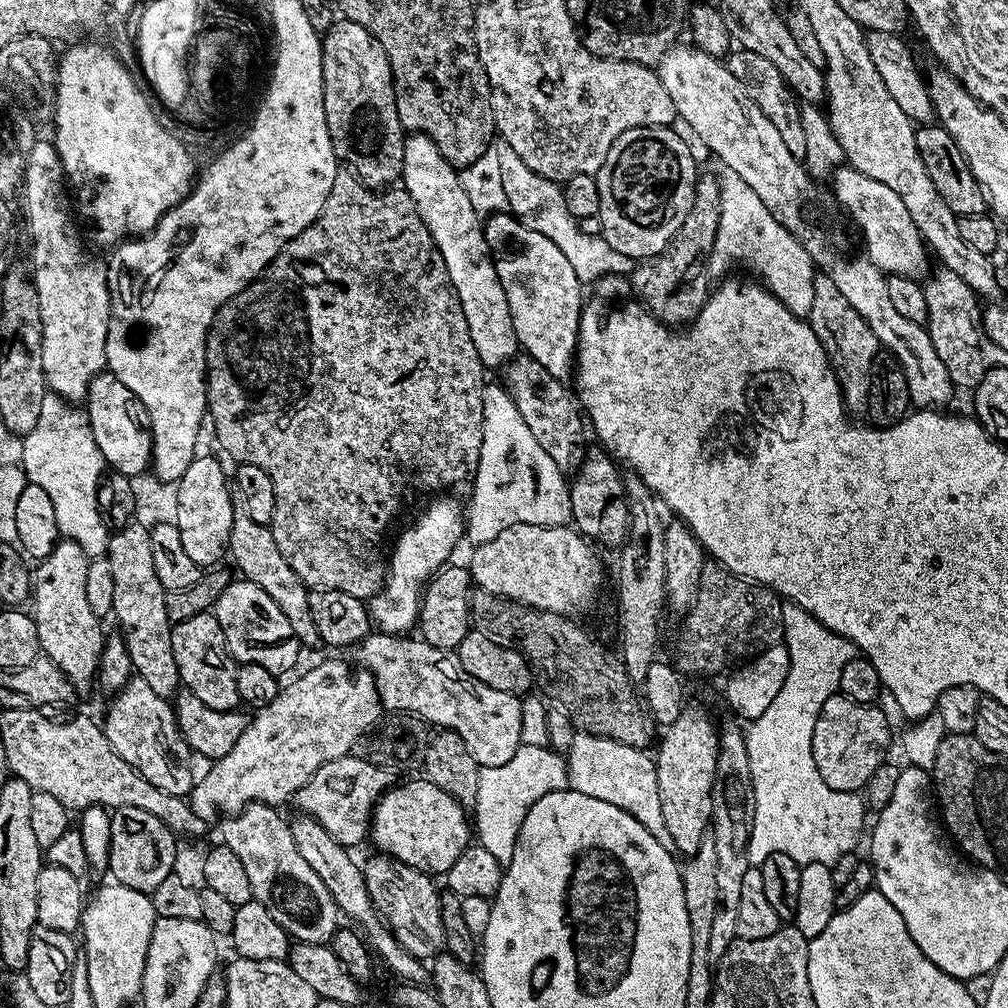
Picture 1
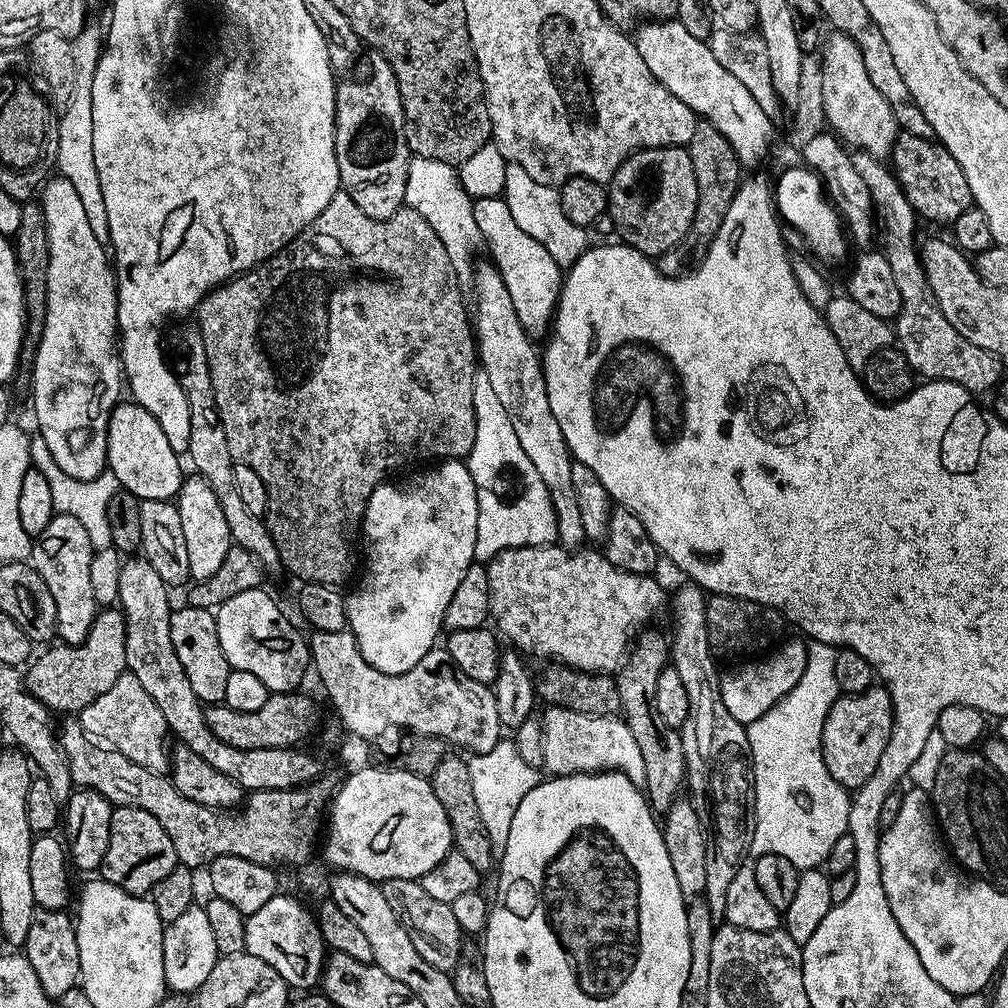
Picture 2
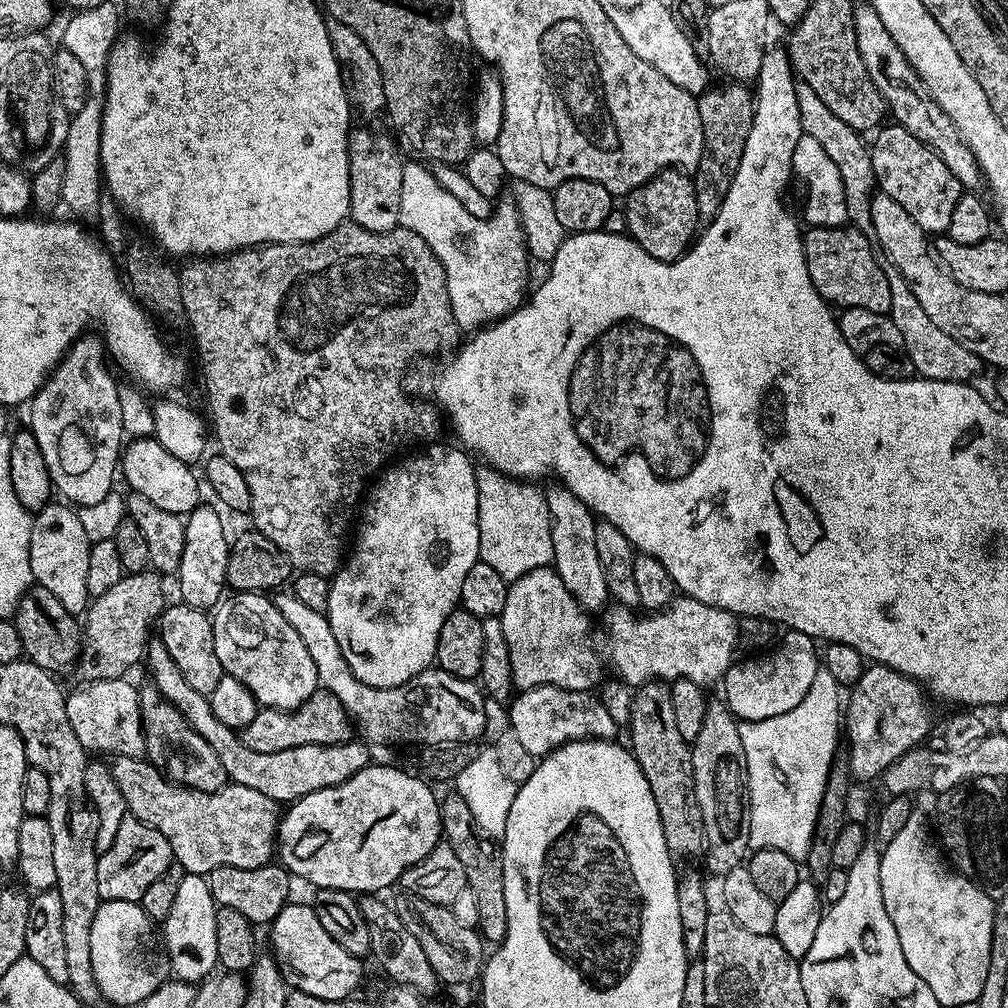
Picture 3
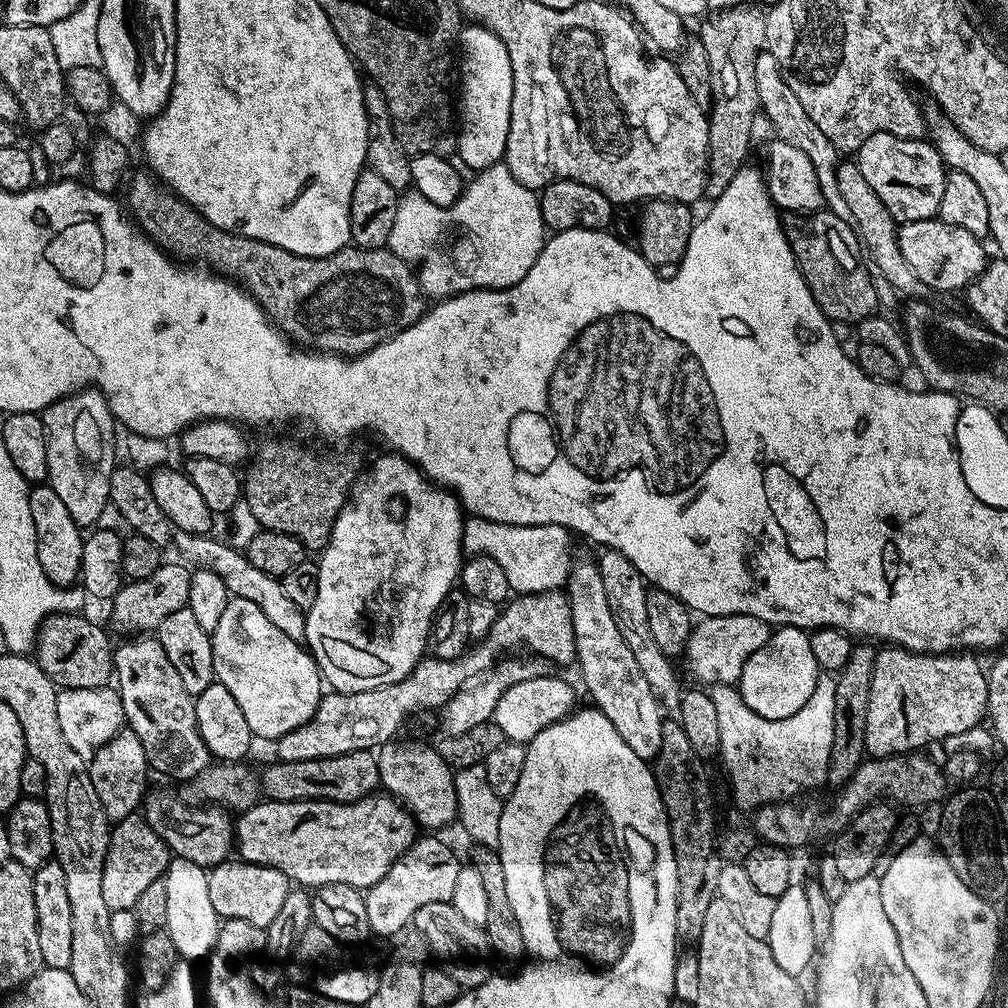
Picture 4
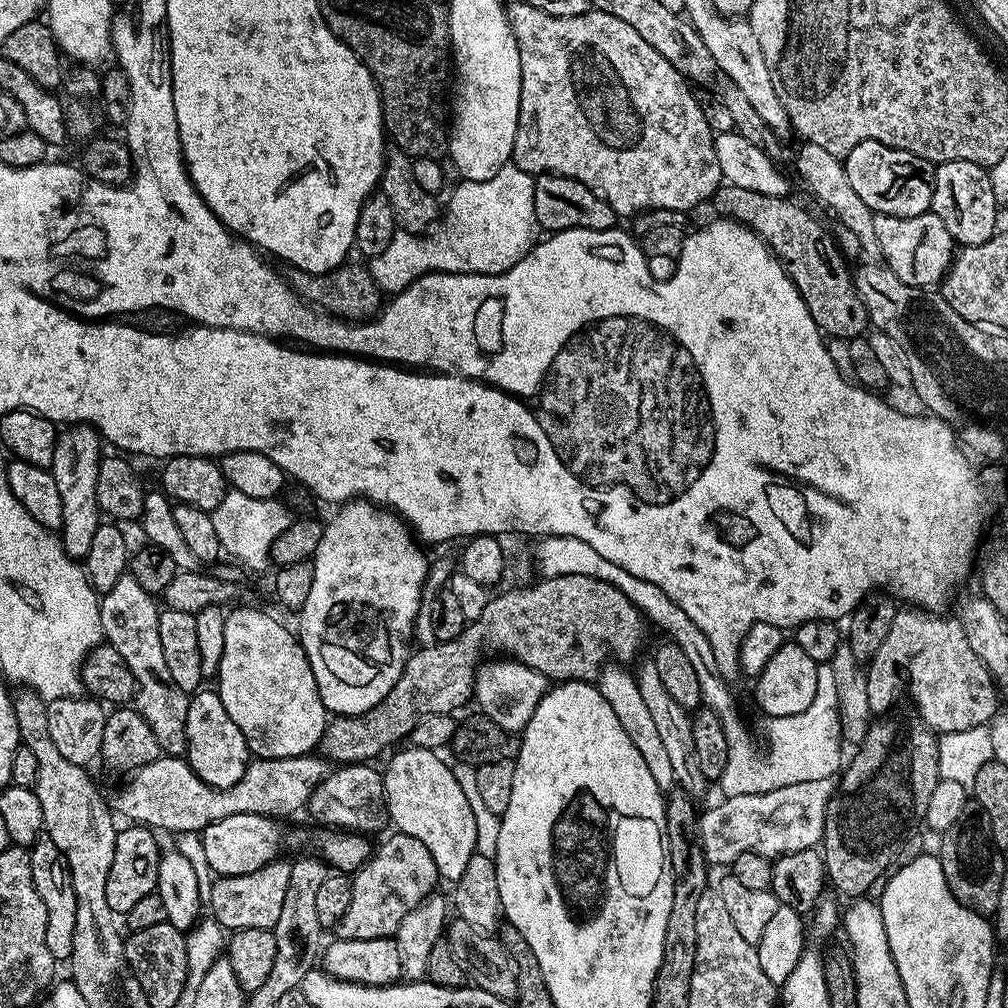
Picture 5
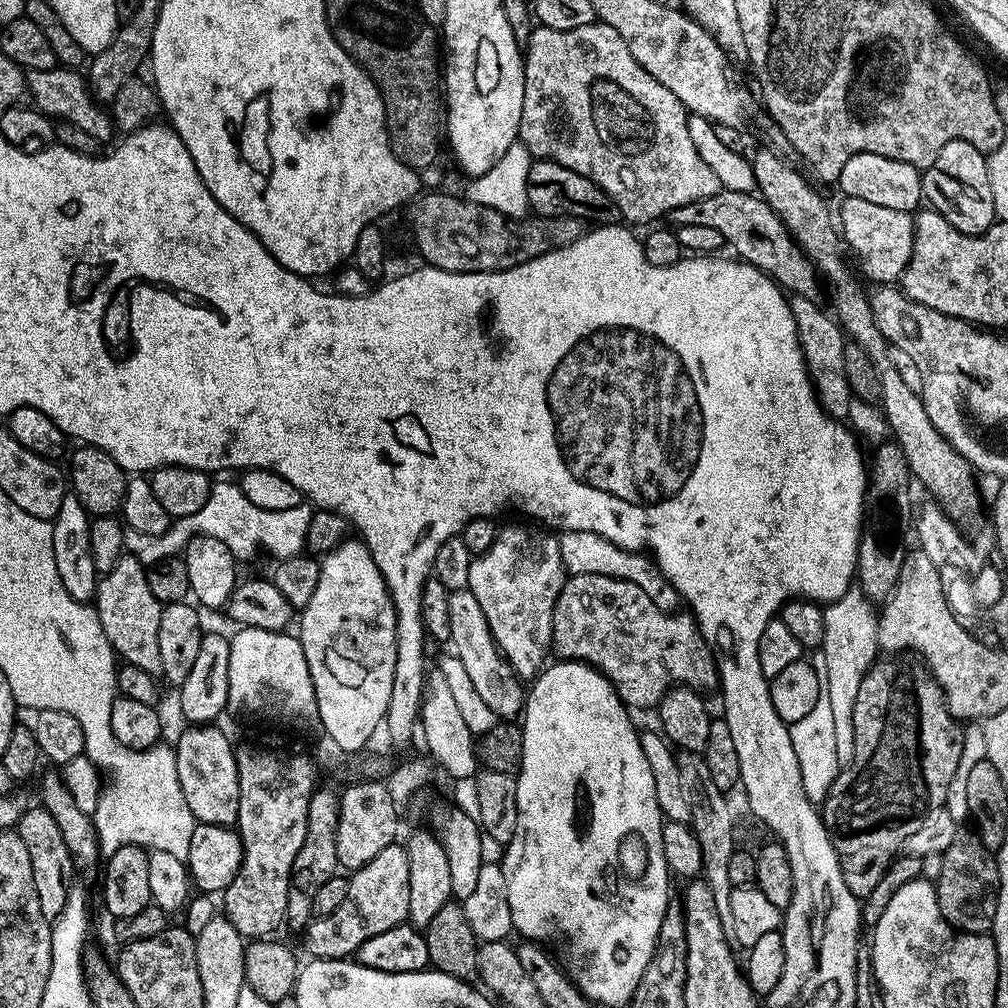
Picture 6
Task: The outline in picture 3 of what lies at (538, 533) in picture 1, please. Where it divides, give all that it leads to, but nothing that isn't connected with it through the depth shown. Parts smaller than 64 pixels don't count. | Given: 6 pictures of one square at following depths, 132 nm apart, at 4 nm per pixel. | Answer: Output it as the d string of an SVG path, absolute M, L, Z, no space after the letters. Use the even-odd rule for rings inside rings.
M549 566L530 570L522 578L511 581L506 594L506 606L499 614L506 646L509 647L512 682L517 689L537 688L538 686L558 686L562 690L592 692L601 683L600 656L592 645L592 624L589 613L566 590L566 582ZM680 594L662 612L636 614L623 606L609 607L603 613L604 652L617 672L613 673L623 683L639 686L651 680L689 680L709 686L715 680L717 683L734 663L732 655L738 649L742 628L736 625L733 613Z

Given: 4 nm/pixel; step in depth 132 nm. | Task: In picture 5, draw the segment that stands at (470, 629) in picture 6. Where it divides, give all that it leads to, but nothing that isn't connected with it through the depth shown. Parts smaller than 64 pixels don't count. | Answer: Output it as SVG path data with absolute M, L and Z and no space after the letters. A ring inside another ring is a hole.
M492 658L481 663L476 670L474 704L480 707L477 709L486 718L490 718L490 722L498 722L502 730L520 734L530 718L534 718L534 710L538 710L538 702L542 702L549 687L550 682L542 674L538 674L538 670L511 658Z

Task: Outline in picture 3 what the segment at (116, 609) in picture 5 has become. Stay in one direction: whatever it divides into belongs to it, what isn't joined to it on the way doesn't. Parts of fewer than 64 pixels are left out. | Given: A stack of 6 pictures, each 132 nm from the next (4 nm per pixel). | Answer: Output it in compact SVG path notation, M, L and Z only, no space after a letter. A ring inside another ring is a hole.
M150 682L140 688L140 713L144 731L144 756L167 780L203 792L221 792L226 787L230 781L218 754L214 754L214 750L198 735L198 730L194 730L190 722L186 722L186 718L182 718L182 714L178 714L178 710L170 706L170 702L166 702L166 698L162 698L160 691Z

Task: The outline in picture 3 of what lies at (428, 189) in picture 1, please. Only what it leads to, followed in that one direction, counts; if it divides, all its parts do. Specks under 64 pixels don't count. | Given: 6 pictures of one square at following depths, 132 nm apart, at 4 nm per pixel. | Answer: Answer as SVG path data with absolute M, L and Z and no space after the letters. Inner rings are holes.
M556 487L547 489L546 492L550 510L550 534L554 538L552 564L562 582L566 582L566 590L570 590L570 594L580 603L580 607L589 614L595 614L596 611L599 613L609 603L610 597L606 578L602 578L602 565L598 562L598 550L594 539L597 517L569 488Z

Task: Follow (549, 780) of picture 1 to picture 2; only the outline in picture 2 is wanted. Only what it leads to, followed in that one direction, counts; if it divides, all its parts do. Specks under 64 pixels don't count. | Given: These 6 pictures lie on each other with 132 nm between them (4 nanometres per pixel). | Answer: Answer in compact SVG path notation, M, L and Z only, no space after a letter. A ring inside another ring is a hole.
M501 738L489 752L473 755L468 760L468 769L474 786L474 802L478 802L478 814L482 814L482 826L486 826L493 849L502 850L506 846L506 838L510 838L510 822L514 822L518 802L522 802L522 798L526 798L526 794L540 783L541 773L534 766L526 766L512 738Z

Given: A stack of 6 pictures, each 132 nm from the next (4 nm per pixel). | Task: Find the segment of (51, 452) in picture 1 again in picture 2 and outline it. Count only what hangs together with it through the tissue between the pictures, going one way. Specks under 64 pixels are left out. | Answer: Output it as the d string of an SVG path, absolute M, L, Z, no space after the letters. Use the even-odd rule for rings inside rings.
M39 434L31 437L29 454L31 467L38 469L46 478L46 482L50 482L50 498L54 498L55 511L61 516L78 518L78 522L82 522L82 527L86 529L86 534L90 534L93 549L111 548L110 522L106 522L106 510L110 506L110 498L114 498L114 494L121 491L118 478L114 478L114 474L107 470L98 474L98 478L93 480L70 478L70 474L66 474L66 470L62 470L56 465L46 442Z

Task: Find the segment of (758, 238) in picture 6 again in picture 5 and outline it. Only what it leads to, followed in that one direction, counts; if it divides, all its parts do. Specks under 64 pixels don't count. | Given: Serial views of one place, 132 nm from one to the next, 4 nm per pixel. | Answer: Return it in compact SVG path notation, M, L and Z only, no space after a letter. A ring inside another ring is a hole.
M725 183L714 197L714 205L721 217L737 220L757 232L764 239L764 245L773 252L780 260L781 266L786 274L794 282L798 294L802 294L802 302L806 302L806 310L810 310L810 318L818 325L825 337L837 336L841 342L853 340L855 336L864 336L869 331L868 311L862 302L862 298L856 289L856 282L853 273L850 271L850 264L844 261L838 245L832 241L832 236L803 208L795 204L788 196L775 196L774 194L758 194L758 190L742 190L742 186L734 186Z

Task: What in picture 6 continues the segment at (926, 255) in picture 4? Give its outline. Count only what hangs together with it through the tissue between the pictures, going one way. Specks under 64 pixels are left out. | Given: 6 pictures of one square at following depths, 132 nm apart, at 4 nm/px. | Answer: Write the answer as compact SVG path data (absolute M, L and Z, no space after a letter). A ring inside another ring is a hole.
M844 196L841 201L838 228L847 251L856 255L861 270L874 280L872 282L875 285L895 285L904 275L914 250L916 221L913 213L889 210L886 206L877 206L875 202L866 202L853 196Z

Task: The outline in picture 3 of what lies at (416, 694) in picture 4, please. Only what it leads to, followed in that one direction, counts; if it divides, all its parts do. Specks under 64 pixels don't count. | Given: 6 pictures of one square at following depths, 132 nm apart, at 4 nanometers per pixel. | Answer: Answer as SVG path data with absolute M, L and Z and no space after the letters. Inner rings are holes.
M317 687L306 702L297 708L261 707L253 720L238 732L242 746L258 750L258 754L274 754L274 750L290 750L298 746L334 746L353 739L354 725L342 702L334 698L325 688Z

